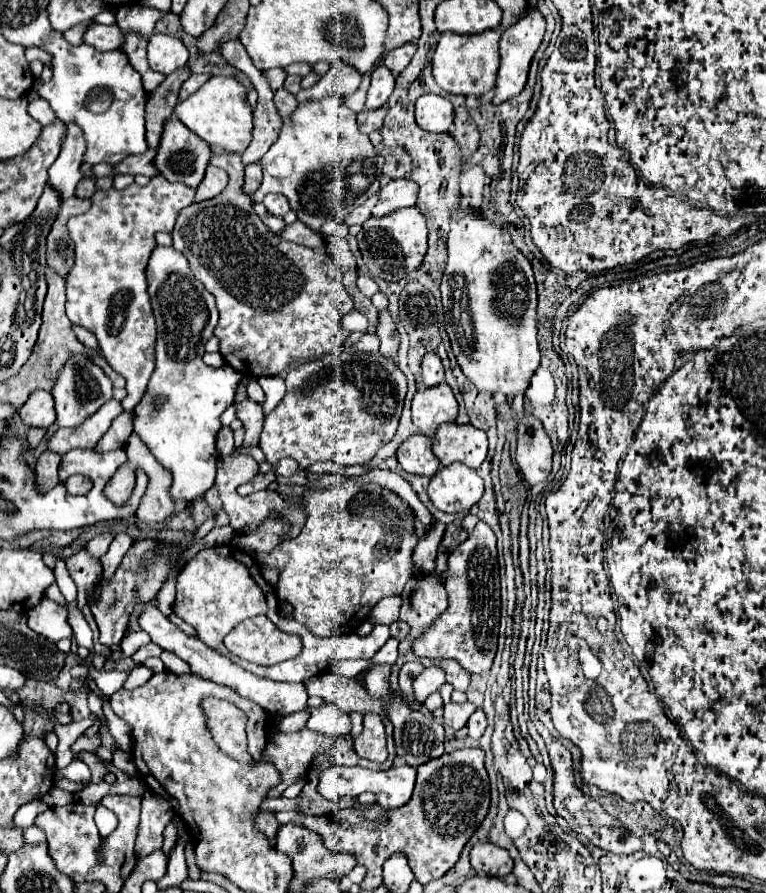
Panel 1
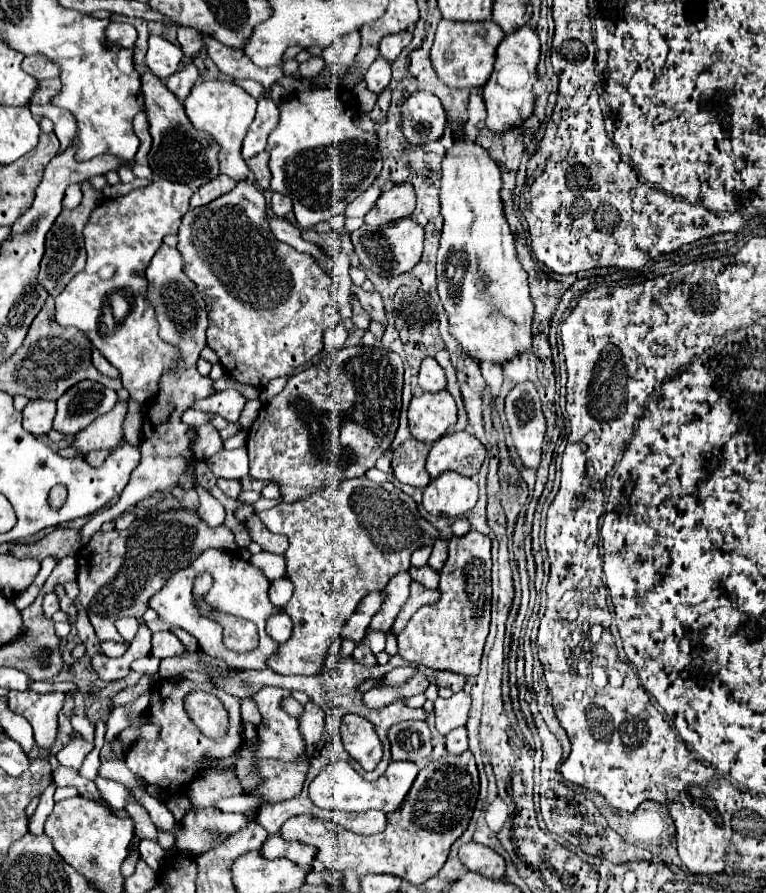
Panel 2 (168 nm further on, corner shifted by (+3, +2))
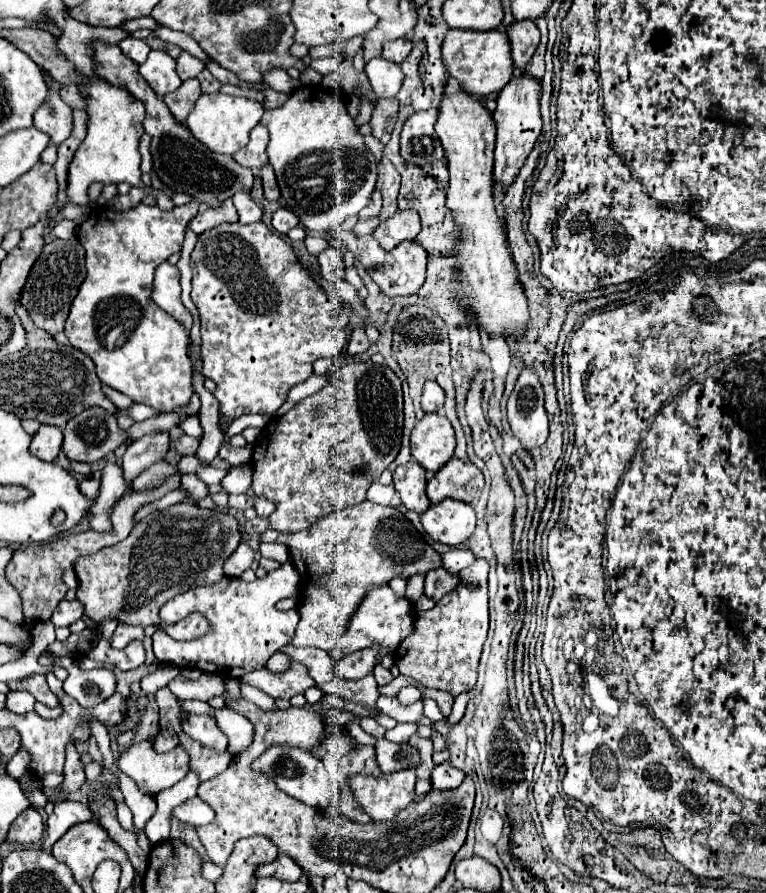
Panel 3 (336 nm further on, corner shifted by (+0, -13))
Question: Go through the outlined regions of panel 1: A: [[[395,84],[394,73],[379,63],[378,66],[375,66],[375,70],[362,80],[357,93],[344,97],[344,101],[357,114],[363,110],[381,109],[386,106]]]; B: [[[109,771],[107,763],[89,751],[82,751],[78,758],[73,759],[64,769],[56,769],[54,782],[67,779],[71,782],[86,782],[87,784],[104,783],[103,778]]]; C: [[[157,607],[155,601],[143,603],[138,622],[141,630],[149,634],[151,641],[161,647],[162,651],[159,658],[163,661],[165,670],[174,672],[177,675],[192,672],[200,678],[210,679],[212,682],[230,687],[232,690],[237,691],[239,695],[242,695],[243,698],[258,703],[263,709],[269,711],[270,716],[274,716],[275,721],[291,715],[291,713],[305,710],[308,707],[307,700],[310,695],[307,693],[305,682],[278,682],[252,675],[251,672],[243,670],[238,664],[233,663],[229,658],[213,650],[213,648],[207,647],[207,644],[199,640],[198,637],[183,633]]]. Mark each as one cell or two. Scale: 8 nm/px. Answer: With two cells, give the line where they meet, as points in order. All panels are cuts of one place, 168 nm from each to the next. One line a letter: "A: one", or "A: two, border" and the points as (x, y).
A: two, border (368, 76), (369, 83), (365, 93), (364, 109)
B: two, border (77, 758), (90, 771), (90, 779), (87, 783)
C: two, border (162, 650), (170, 650), (182, 658), (188, 664), (191, 671)

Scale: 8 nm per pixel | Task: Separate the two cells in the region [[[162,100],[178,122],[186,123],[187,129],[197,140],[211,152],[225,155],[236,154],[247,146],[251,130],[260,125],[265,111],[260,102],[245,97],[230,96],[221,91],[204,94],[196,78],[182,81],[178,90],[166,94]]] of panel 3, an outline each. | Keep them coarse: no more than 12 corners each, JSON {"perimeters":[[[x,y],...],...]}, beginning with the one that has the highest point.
{"perimeters":[[[199,80],[182,81],[162,100],[178,122],[186,123],[201,93]],[[201,93],[186,125],[211,152],[247,146],[264,105]]]}

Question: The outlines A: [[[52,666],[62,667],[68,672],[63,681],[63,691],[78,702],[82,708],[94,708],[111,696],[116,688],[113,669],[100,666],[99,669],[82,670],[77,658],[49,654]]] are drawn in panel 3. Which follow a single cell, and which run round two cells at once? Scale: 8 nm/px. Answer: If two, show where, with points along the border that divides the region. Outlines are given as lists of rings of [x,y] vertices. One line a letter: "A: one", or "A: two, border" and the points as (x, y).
A: one

